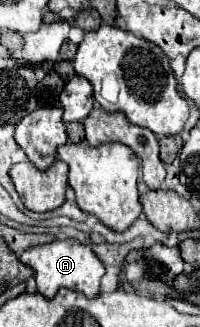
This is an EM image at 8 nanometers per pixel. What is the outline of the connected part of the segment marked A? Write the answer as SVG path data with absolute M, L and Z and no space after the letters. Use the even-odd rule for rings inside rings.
M60 240L60 242L50 242L42 246L28 248L20 260L34 270L34 278L38 284L38 292L44 298L54 298L60 288L70 288L86 294L88 298L94 298L100 294L100 278L104 276L104 264L96 258L90 246L80 244L78 240Z

